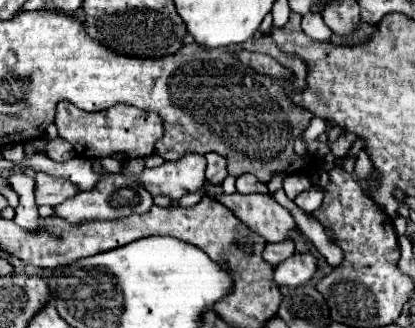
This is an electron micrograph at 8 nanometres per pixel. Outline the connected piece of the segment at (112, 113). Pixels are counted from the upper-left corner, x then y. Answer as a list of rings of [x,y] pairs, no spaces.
[[[60,101],[56,109],[56,127],[58,135],[72,143],[74,151],[82,159],[100,159],[100,157],[146,157],[154,151],[156,141],[162,137],[162,119],[156,113],[142,113],[130,105],[114,105],[106,111],[88,113],[72,105],[70,101]]]

